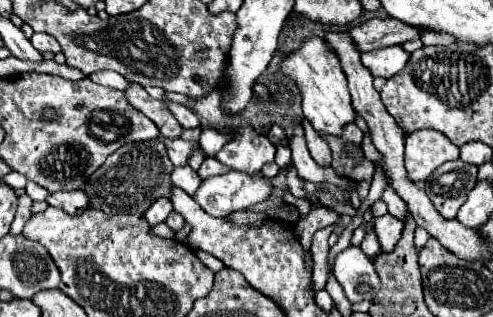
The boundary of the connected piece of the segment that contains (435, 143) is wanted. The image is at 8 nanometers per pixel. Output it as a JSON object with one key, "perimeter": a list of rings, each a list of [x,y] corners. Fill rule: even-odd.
{"perimeter":[[[422,129],[406,137],[406,171],[410,181],[426,181],[426,177],[442,163],[458,159],[460,149],[434,129]]]}

